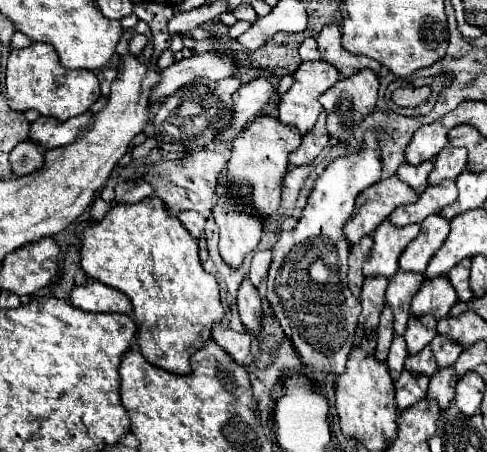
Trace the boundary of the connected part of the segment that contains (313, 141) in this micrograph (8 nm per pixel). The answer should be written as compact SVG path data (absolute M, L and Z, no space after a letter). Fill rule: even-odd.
M321 114L313 130L309 130L309 134L303 136L301 148L289 154L289 166L311 164L321 154L321 150L327 146L327 142L329 142L329 134L325 128L325 114Z

